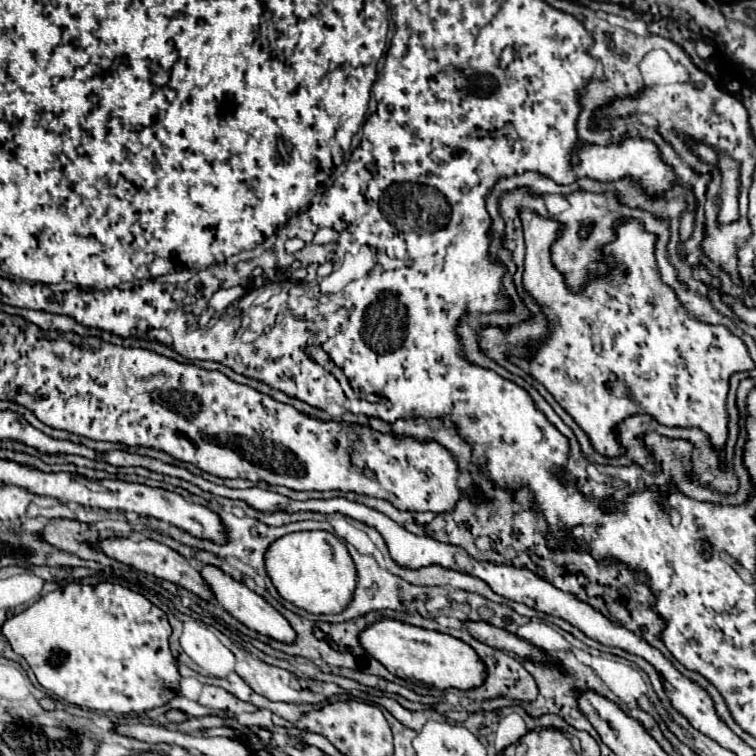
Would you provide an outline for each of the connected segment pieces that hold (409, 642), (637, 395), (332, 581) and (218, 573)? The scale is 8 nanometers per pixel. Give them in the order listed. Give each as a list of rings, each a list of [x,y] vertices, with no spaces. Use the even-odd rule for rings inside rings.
[[[381,617],[359,633],[359,643],[393,675],[403,679],[417,679],[435,689],[469,689],[481,685],[481,681],[485,679],[485,665],[481,663],[477,653],[467,643],[439,631],[429,631],[397,619]]]
[[[519,211],[519,217],[523,223],[527,247],[523,287],[547,317],[549,335],[543,343],[529,347],[529,353],[525,357],[507,355],[507,359],[539,383],[543,383],[543,387],[555,397],[555,401],[587,433],[593,449],[603,457],[625,455],[625,447],[621,445],[617,435],[619,423],[631,415],[649,413],[653,419],[667,427],[701,429],[709,435],[711,447],[723,461],[729,435],[729,379],[733,373],[755,369],[755,363],[739,337],[735,337],[725,325],[709,325],[689,315],[677,293],[667,283],[663,283],[655,261],[657,235],[649,233],[639,219],[619,219],[619,223],[615,225],[617,237],[603,247],[603,253],[614,270],[609,275],[587,279],[579,293],[575,293],[569,289],[563,273],[551,261],[551,247],[561,235],[563,223],[557,219],[545,219],[535,211]]]
[[[297,531],[275,539],[265,551],[265,569],[283,599],[315,615],[341,613],[357,583],[347,547],[329,531]]]
[[[203,565],[199,573],[201,573],[201,577],[205,579],[207,587],[213,591],[215,601],[217,601],[225,611],[229,611],[235,619],[239,619],[243,625],[247,625],[249,629],[253,629],[253,631],[257,631],[257,633],[261,633],[261,635],[269,635],[269,637],[273,637],[273,639],[277,639],[277,641],[293,643],[295,633],[293,633],[291,625],[289,625],[287,619],[285,619],[279,611],[275,611],[261,595],[257,595],[255,591],[251,591],[251,589],[249,589],[247,585],[243,585],[241,581],[235,581],[233,577],[225,575],[225,573],[223,573],[219,567],[215,567],[215,565]]]

